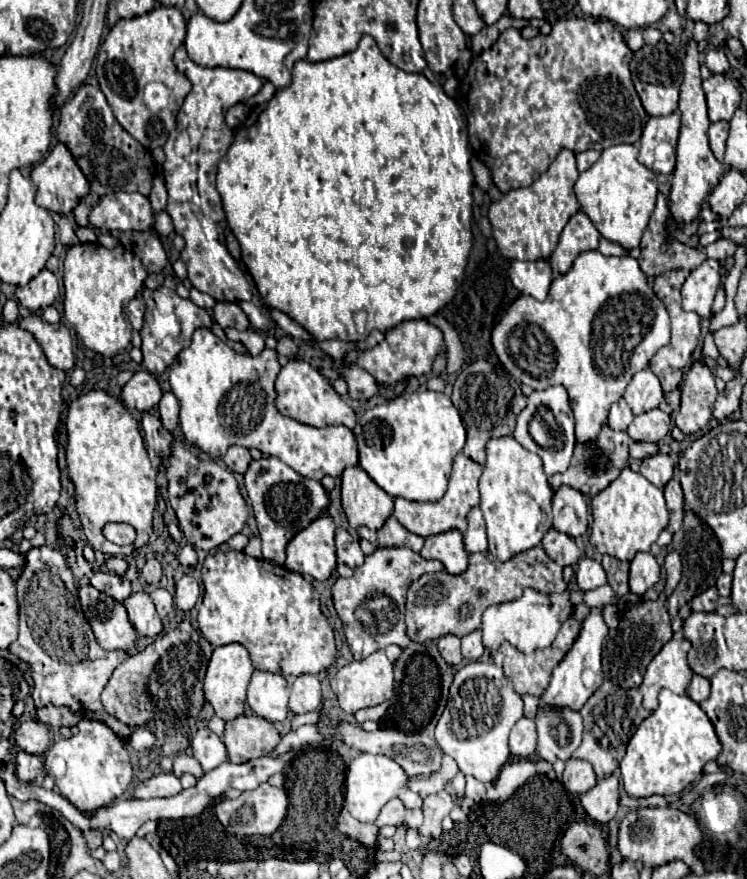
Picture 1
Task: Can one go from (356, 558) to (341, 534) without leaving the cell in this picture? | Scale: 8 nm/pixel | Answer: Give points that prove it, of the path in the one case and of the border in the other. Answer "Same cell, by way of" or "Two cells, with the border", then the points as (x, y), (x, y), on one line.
Same cell, by way of (341, 553)

